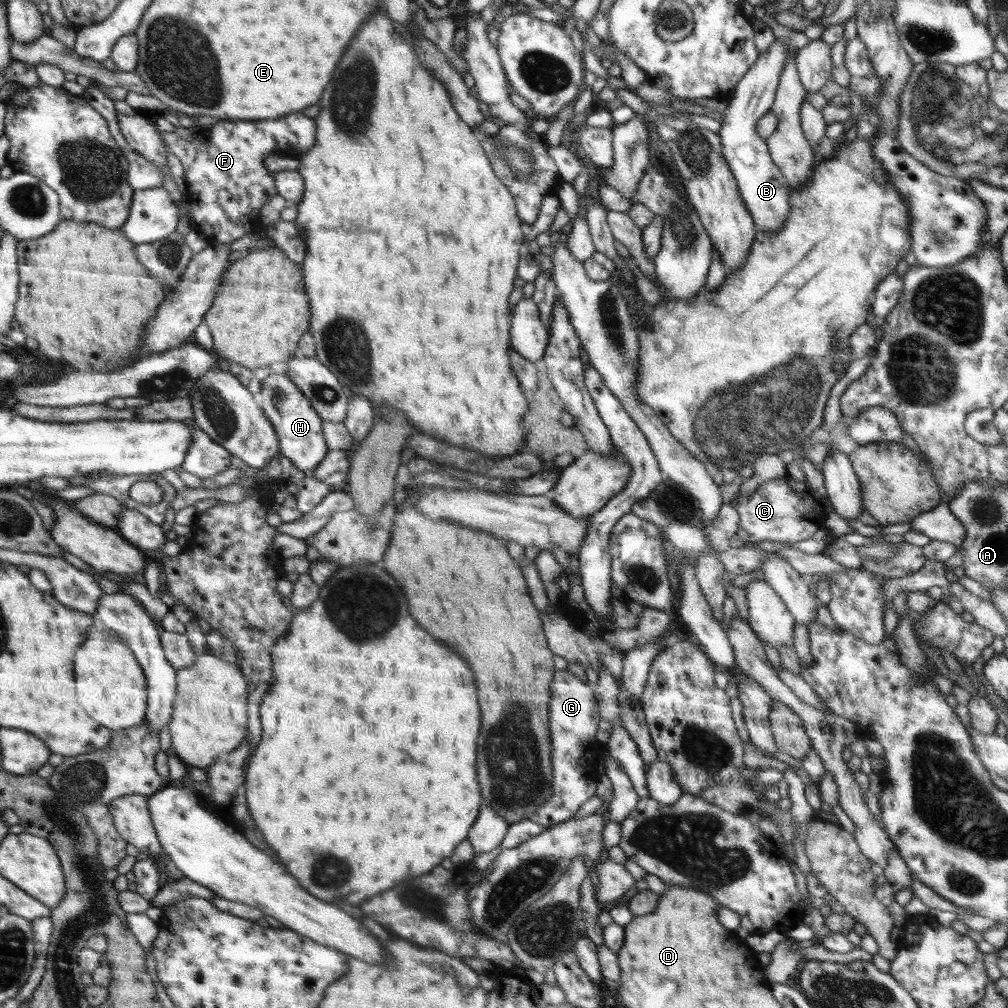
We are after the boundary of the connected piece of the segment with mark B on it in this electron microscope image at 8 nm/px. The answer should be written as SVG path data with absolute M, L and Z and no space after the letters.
M775 39L770 48L764 54L760 54L734 88L733 97L727 103L727 109L723 111L722 128L717 132L721 139L722 155L754 221L755 231L764 231L768 235L776 233L782 227L782 223L788 219L791 190L785 176L773 164L765 140L762 140L756 132L756 124L774 105L781 72L785 60L792 51L796 49L788 44L788 40Z

